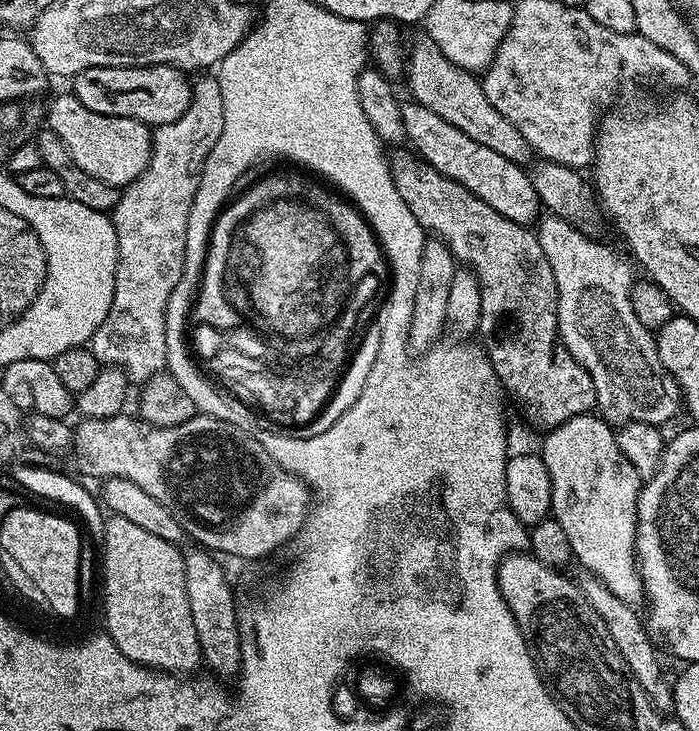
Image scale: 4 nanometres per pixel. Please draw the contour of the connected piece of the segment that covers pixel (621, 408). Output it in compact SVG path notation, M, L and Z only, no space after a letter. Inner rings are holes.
M551 214L538 224L540 245L546 250L550 270L554 270L558 290L560 341L590 374L596 391L596 408L609 424L646 422L664 426L682 412L682 393L676 379L662 366L662 358L658 358L655 335L638 322L630 306L633 265L610 245L591 240L587 234Z

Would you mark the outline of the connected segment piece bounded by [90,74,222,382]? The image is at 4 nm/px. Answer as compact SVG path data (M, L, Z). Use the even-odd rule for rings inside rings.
M204 74L201 76L204 77L192 84L192 97L190 98L190 106L186 106L186 114L182 114L182 118L174 118L174 122L155 125L152 134L152 153L150 154L150 162L146 166L146 170L142 170L142 174L136 180L130 182L122 189L118 202L110 213L112 225L116 231L114 302L110 302L110 314L106 314L102 326L98 326L98 330L90 341L90 347L95 356L100 359L101 365L121 368L128 375L129 381L132 382L136 382L136 380L137 382L143 382L154 374L165 371L168 362L168 351L166 350L166 306L170 302L170 294L174 294L174 286L178 286L178 282L182 278L184 259L186 258L186 222L190 218L190 206L194 202L194 194L198 194L198 182L202 178L202 166L206 162L210 150L214 150L214 142L218 142L218 134L222 134L222 86L218 86L215 75Z

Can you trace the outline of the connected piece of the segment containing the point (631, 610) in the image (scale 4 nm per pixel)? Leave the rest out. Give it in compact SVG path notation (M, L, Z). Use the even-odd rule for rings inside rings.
M583 573L581 577L578 580L580 591L590 602L591 608L602 618L602 622L608 631L610 631L610 636L614 639L614 644L617 646L619 653L622 654L630 674L638 682L638 686L642 686L646 698L650 698L650 702L661 714L671 713L674 709L673 681L660 676L660 656L656 653L654 648L654 646L656 647L655 641L641 615L639 618L636 614L637 609L633 605L618 598L592 573Z

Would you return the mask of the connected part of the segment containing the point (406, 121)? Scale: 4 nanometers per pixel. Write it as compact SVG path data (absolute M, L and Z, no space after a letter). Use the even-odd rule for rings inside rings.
M406 100L401 103L400 109L407 143L413 145L410 146L421 159L434 166L444 177L466 186L498 214L505 215L511 221L525 226L533 225L537 221L538 210L540 211L542 205L537 191L534 190L531 175L521 165L487 149L421 103Z

